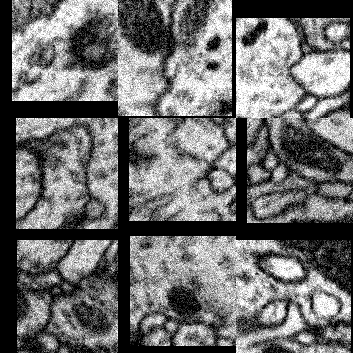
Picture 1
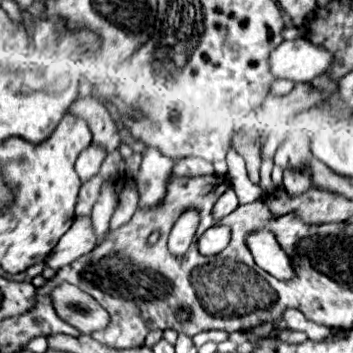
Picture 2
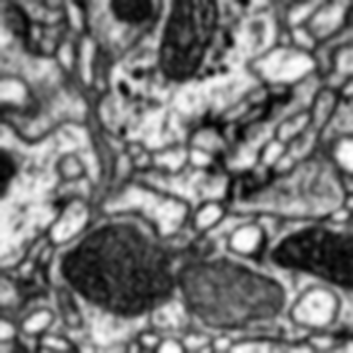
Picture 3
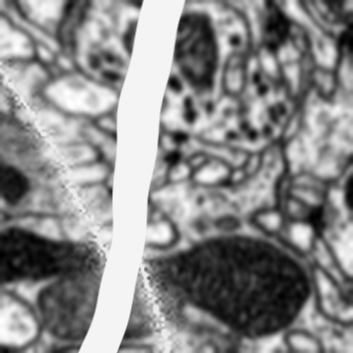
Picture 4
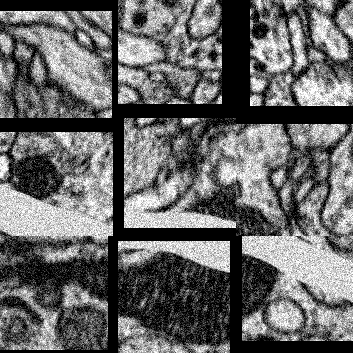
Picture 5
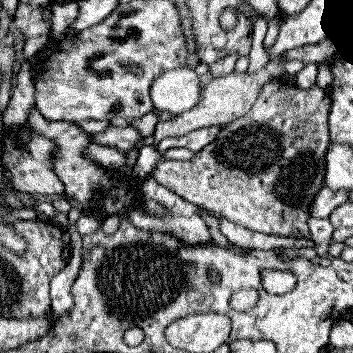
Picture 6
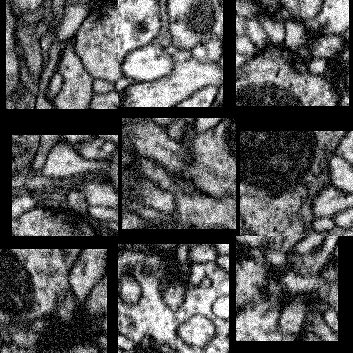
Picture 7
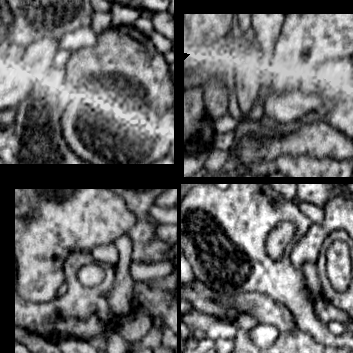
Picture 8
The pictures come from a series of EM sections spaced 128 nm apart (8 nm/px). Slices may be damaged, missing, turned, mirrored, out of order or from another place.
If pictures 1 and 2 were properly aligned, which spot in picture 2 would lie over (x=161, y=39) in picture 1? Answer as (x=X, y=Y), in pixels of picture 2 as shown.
(x=157, y=41)

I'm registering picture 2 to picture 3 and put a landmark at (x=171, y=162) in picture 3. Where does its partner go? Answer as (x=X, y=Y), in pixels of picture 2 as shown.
(x=181, y=157)

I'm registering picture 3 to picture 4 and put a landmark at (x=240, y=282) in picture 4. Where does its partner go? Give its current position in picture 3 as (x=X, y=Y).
(x=132, y=268)

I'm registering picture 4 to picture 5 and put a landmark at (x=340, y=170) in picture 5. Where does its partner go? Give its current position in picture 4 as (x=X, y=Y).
(x=339, y=212)

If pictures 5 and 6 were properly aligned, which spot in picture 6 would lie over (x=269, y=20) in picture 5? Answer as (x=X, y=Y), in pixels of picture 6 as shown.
(x=70, y=72)

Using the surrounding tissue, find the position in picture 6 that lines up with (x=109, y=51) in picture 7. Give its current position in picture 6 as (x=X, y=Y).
(x=76, y=79)

